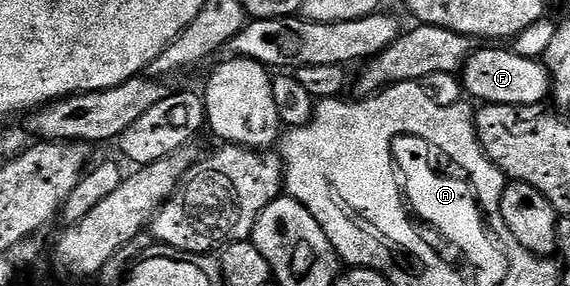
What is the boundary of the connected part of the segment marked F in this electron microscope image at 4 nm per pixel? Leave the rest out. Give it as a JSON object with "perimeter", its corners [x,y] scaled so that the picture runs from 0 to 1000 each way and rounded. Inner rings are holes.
{"perimeter":[[[851,157],[823,199],[812,238],[818,325],[844,346],[837,353],[846,364],[874,360],[898,374],[940,378],[942,360],[953,357],[954,346],[958,357],[967,332],[967,294],[954,217],[911,196],[898,171],[884,178],[879,164],[884,161]]]}

